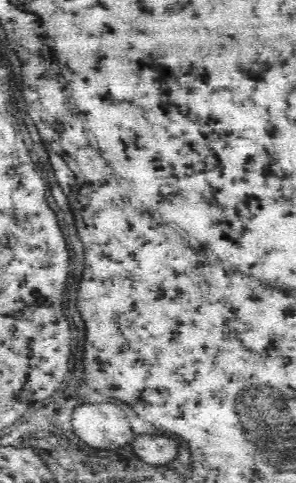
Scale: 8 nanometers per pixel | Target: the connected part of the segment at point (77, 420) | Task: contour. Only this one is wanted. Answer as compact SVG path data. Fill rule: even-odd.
M84 404L74 410L74 432L94 448L120 448L135 439L126 413L117 404Z

